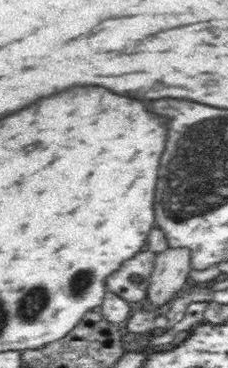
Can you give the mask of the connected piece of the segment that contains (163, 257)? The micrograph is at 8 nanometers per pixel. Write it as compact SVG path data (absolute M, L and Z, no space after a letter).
M168 246L158 252L155 259L147 299L150 305L144 309L157 308L162 302L172 299L178 291L187 288L190 284L192 271L192 250L186 246Z

